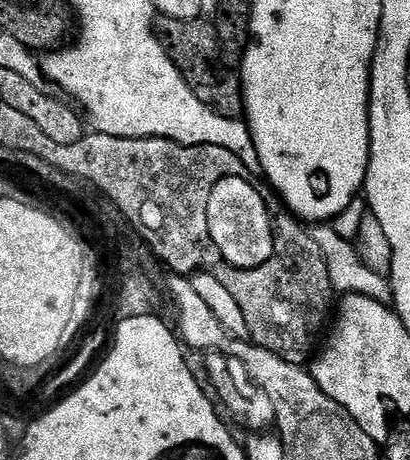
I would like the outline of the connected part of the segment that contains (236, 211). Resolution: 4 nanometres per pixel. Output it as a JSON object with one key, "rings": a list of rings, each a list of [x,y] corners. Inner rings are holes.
{"rings":[[[226,177],[213,187],[209,197],[208,220],[210,235],[221,255],[238,269],[255,269],[275,252],[272,214],[265,207],[258,186],[244,177]]]}

